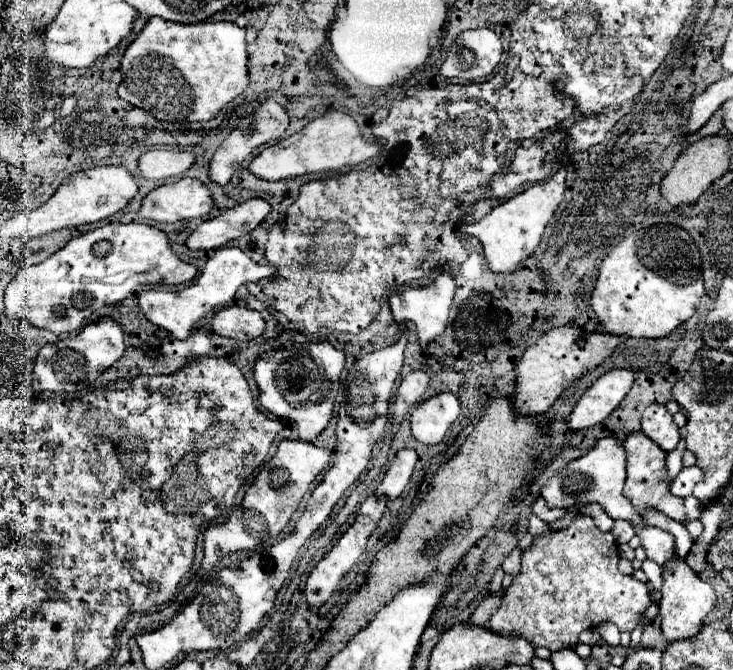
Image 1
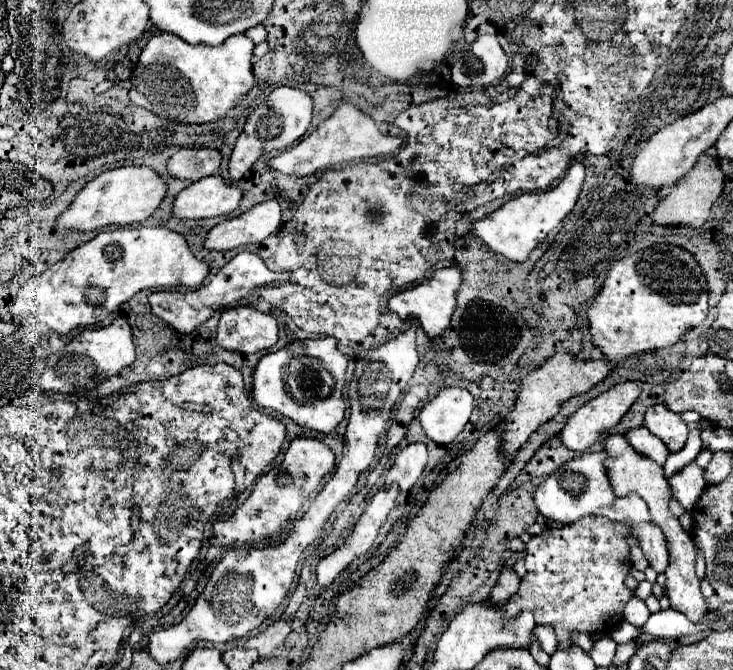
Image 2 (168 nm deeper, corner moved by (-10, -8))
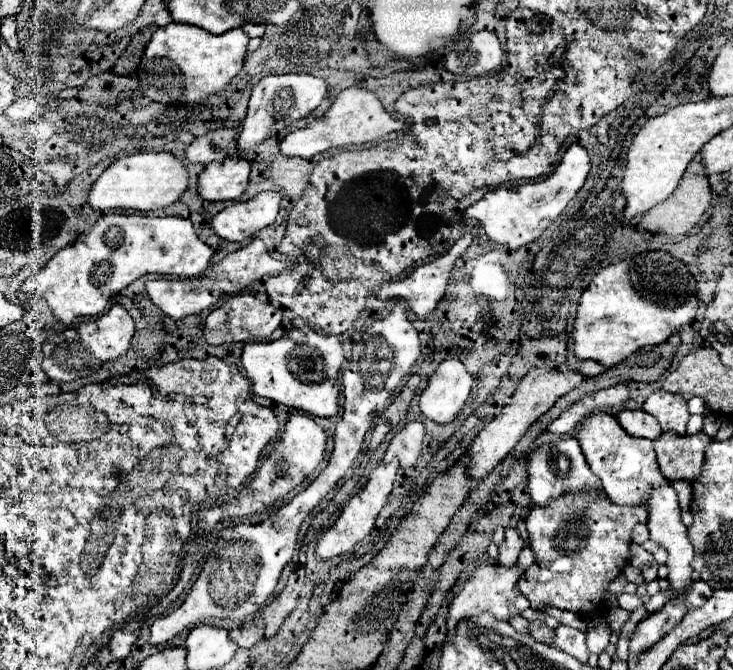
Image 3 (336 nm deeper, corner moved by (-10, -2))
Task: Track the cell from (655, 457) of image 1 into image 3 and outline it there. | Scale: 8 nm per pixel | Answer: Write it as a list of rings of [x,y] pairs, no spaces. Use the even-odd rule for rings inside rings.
[[[620,410],[616,418],[618,418],[620,426],[632,436],[656,440],[662,434],[660,424],[654,420],[654,416],[650,416],[644,410]]]

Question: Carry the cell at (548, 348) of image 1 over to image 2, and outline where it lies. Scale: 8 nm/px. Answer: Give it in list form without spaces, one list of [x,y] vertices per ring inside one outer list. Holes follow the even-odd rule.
[[[564,352],[564,354],[550,356],[542,366],[528,372],[522,378],[518,400],[512,412],[504,420],[504,442],[502,442],[504,452],[502,454],[510,456],[512,452],[516,452],[530,438],[530,434],[536,432],[536,428],[540,428],[544,422],[556,416],[558,404],[594,388],[598,382],[602,382],[608,376],[610,368],[612,366],[608,360],[580,360],[572,352]]]

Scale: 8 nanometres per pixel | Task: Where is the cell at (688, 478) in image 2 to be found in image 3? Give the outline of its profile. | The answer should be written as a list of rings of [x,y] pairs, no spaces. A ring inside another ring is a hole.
[[[664,432],[656,442],[656,460],[660,466],[660,472],[668,480],[696,480],[702,470],[704,462],[704,448],[712,438],[704,432],[698,434],[672,434]]]

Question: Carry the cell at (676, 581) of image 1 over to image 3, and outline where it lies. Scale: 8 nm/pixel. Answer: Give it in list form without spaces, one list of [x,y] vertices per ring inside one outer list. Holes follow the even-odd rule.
[[[596,412],[590,414],[576,432],[576,440],[580,442],[580,448],[584,452],[584,458],[590,466],[590,470],[602,480],[604,492],[610,496],[616,504],[644,504],[650,512],[648,518],[648,530],[650,540],[662,544],[668,550],[668,562],[670,568],[670,586],[674,592],[682,594],[692,584],[692,556],[694,548],[688,540],[686,526],[680,520],[680,508],[678,508],[678,496],[676,490],[668,484],[668,480],[662,476],[656,464],[656,452],[652,446],[652,440],[636,438],[624,432],[624,428],[618,424],[618,420],[612,414]]]

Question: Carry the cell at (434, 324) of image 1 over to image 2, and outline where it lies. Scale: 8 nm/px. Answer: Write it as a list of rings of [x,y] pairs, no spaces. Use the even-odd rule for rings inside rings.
[[[442,268],[442,270],[436,270],[434,276],[420,284],[420,286],[414,286],[414,288],[408,288],[404,292],[398,292],[390,298],[388,302],[388,308],[392,312],[396,312],[402,320],[408,320],[408,318],[416,318],[420,322],[420,326],[424,328],[426,336],[430,340],[436,340],[442,336],[442,332],[450,326],[450,320],[452,320],[452,314],[456,310],[456,292],[462,284],[462,278],[460,278],[460,268]]]

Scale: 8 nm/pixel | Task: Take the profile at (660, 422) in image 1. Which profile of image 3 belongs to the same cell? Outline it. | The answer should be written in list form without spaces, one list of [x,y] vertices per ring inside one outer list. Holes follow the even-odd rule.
[[[656,390],[646,398],[646,402],[642,404],[642,410],[652,414],[660,422],[662,432],[674,430],[676,434],[686,434],[686,424],[690,418],[686,406],[688,404],[684,398],[680,398],[680,394]]]

